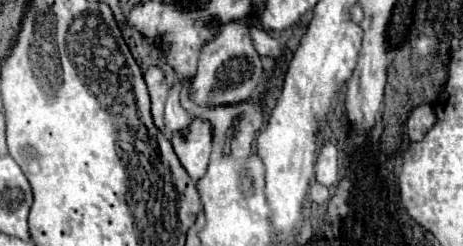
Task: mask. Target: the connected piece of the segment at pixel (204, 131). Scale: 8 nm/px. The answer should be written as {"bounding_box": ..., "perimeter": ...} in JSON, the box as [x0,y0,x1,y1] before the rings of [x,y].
{"bounding_box":[173,119,213,181],"perimeter":[[[195,119],[191,123],[189,135],[185,139],[181,139],[181,135],[177,135],[177,139],[173,139],[173,149],[175,149],[181,165],[185,167],[189,177],[195,181],[205,175],[207,165],[209,165],[209,157],[213,151],[211,131],[213,131],[213,127],[209,121]]]}

